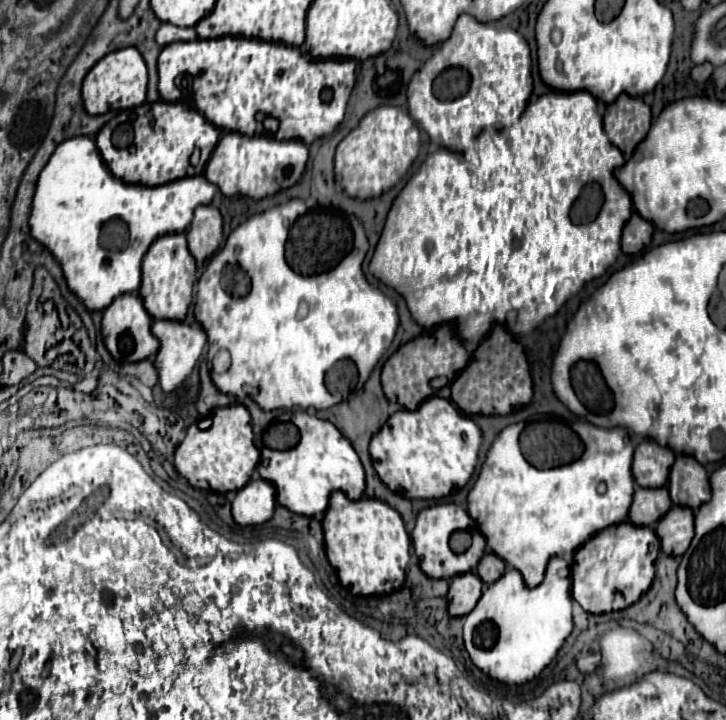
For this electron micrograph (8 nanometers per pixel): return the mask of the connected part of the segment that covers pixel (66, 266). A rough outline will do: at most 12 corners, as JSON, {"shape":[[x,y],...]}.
{"shape":[[90,137],[42,169],[30,235],[88,311],[140,287],[150,243],[216,185],[108,171]]}

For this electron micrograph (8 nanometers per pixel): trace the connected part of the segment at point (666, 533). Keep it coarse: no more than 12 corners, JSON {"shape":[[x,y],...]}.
{"shape":[[674,505],[656,527],[666,555],[694,537],[692,509]]}

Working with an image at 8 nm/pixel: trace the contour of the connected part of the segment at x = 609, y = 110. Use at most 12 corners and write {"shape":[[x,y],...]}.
{"shape":[[620,95],[604,111],[610,141],[628,159],[652,123],[650,107]]}

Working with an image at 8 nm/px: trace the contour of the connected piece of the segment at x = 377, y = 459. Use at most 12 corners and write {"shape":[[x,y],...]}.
{"shape":[[450,401],[400,409],[372,437],[386,487],[442,499],[472,477],[480,429]]}

